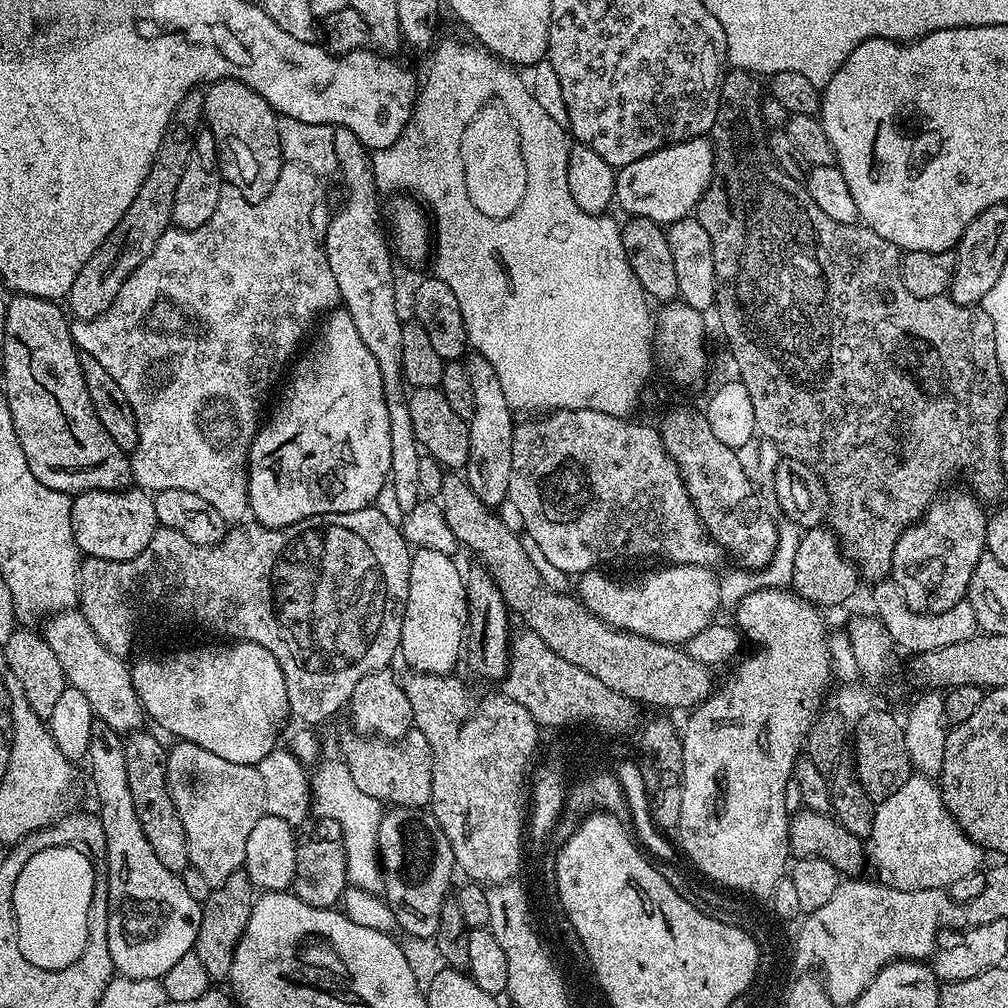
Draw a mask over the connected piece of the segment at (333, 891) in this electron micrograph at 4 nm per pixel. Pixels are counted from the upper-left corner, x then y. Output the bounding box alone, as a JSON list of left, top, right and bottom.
[291,818,349,908]

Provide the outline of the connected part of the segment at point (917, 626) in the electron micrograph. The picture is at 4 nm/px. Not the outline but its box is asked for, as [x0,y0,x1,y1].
[871,578,977,654]

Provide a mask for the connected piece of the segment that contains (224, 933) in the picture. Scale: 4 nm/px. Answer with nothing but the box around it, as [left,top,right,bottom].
[194,870,254,982]

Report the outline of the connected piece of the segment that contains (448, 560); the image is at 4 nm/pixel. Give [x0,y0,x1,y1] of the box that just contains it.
[399,548,468,675]

